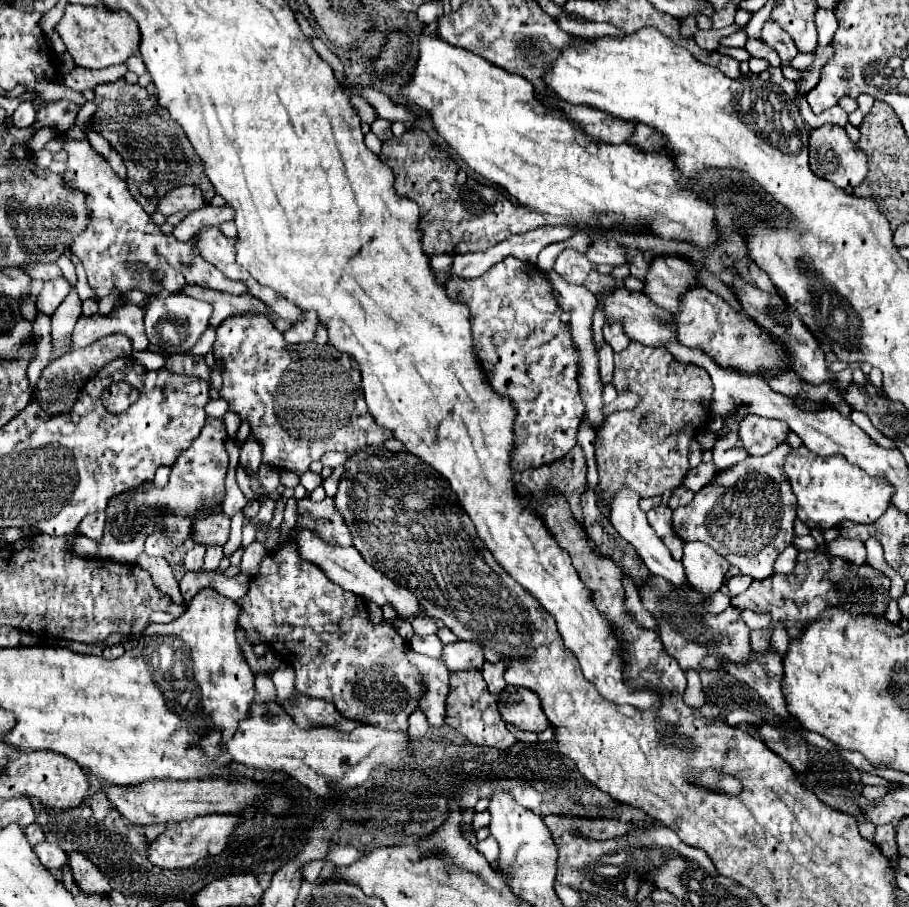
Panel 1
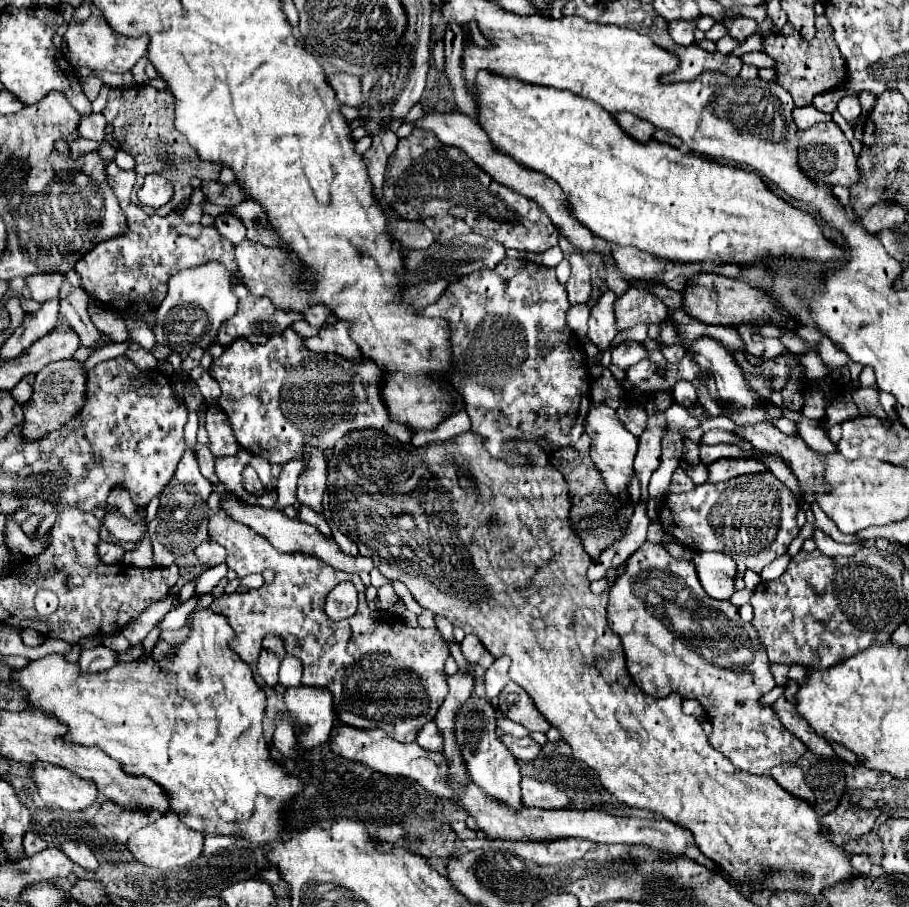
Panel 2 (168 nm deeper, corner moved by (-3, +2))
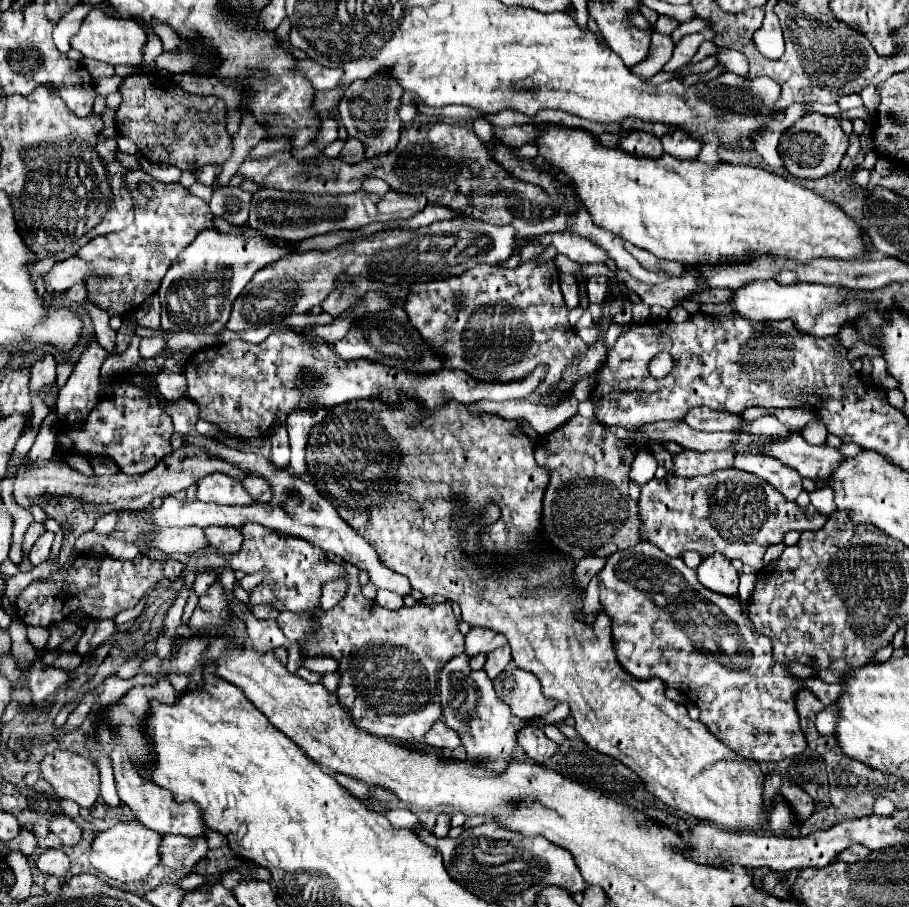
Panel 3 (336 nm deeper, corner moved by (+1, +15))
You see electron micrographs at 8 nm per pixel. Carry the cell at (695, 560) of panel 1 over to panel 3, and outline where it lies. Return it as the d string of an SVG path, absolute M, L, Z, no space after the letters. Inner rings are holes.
M715 552L713 556L703 558L697 568L697 574L705 588L711 588L713 592L727 594L727 596L737 594L739 574L723 554Z

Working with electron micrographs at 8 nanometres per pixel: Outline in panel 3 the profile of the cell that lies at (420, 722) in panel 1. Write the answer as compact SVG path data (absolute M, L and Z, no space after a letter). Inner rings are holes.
M437 720L429 732L423 738L429 746L433 748L443 748L443 750L455 750L457 746L461 746L461 740L457 740L457 732L453 732L451 728L447 728L443 724L443 720Z

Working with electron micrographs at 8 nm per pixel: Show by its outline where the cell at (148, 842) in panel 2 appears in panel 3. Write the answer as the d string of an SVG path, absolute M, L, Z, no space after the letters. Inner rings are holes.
M127 820L127 822L119 822L117 826L101 832L91 846L91 866L113 878L119 880L123 884L133 884L139 882L141 878L145 878L149 874L149 870L157 864L161 864L161 842L163 842L163 834L161 832L153 832L149 828L145 828L143 824L139 824L139 820Z

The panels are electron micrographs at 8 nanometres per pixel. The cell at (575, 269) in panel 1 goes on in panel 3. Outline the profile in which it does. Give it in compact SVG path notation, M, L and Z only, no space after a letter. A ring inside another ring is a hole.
M561 274L559 286L561 286L561 292L563 292L563 296L565 296L567 306L569 306L569 308L579 306L579 286L577 286L577 278L571 276L571 274Z

